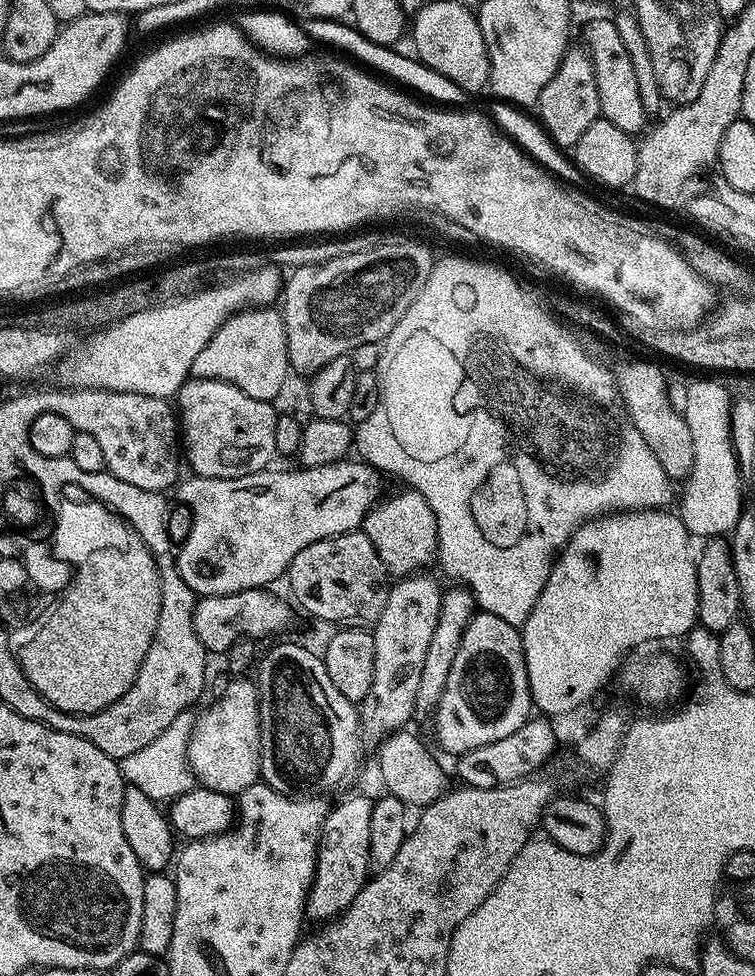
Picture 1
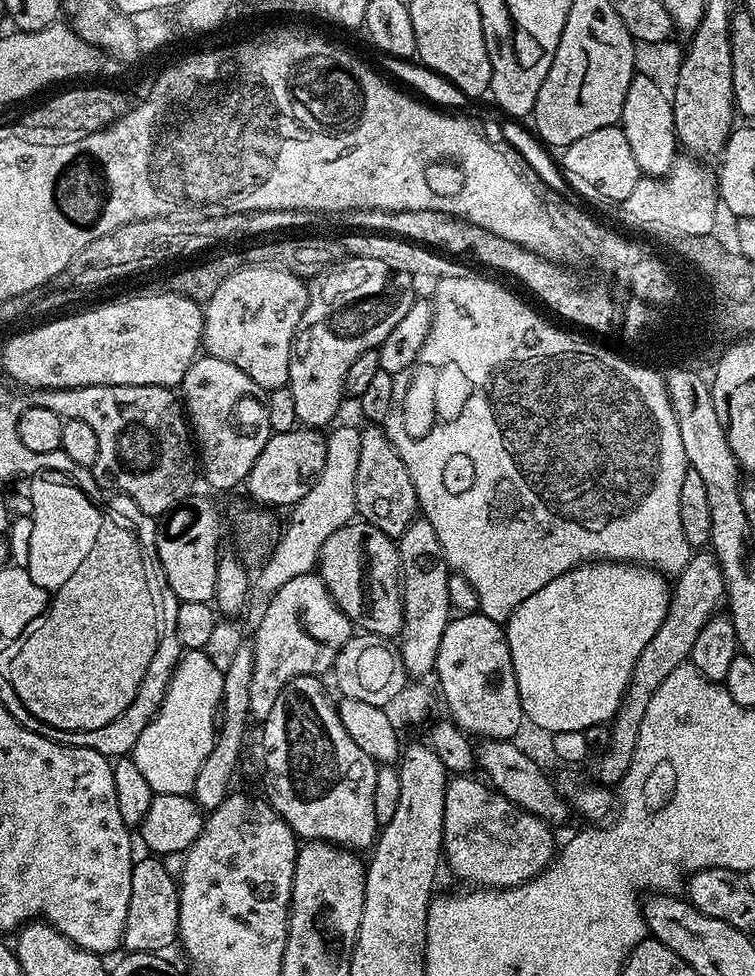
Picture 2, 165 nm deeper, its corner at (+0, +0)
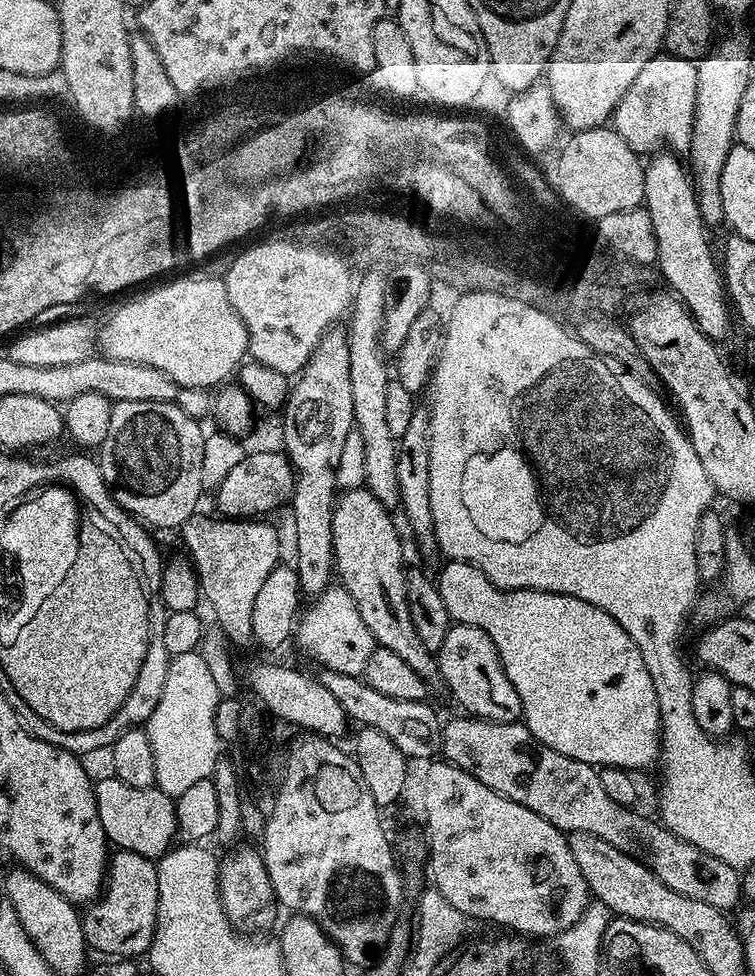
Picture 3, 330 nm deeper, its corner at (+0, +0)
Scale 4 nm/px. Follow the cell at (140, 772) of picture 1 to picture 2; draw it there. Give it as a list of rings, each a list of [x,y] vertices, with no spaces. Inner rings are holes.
[[[188,650],[181,655],[180,664],[176,668],[175,674],[172,675],[168,693],[158,714],[154,714],[150,726],[146,726],[146,730],[142,730],[138,742],[130,753],[130,759],[138,766],[138,771],[146,777],[146,782],[150,782],[153,793],[178,794],[179,796],[191,793],[194,778],[198,778],[198,770],[202,767],[202,762],[206,762],[206,754],[210,754],[216,741],[223,681],[223,671],[214,666],[214,662],[210,660],[204,650]]]

